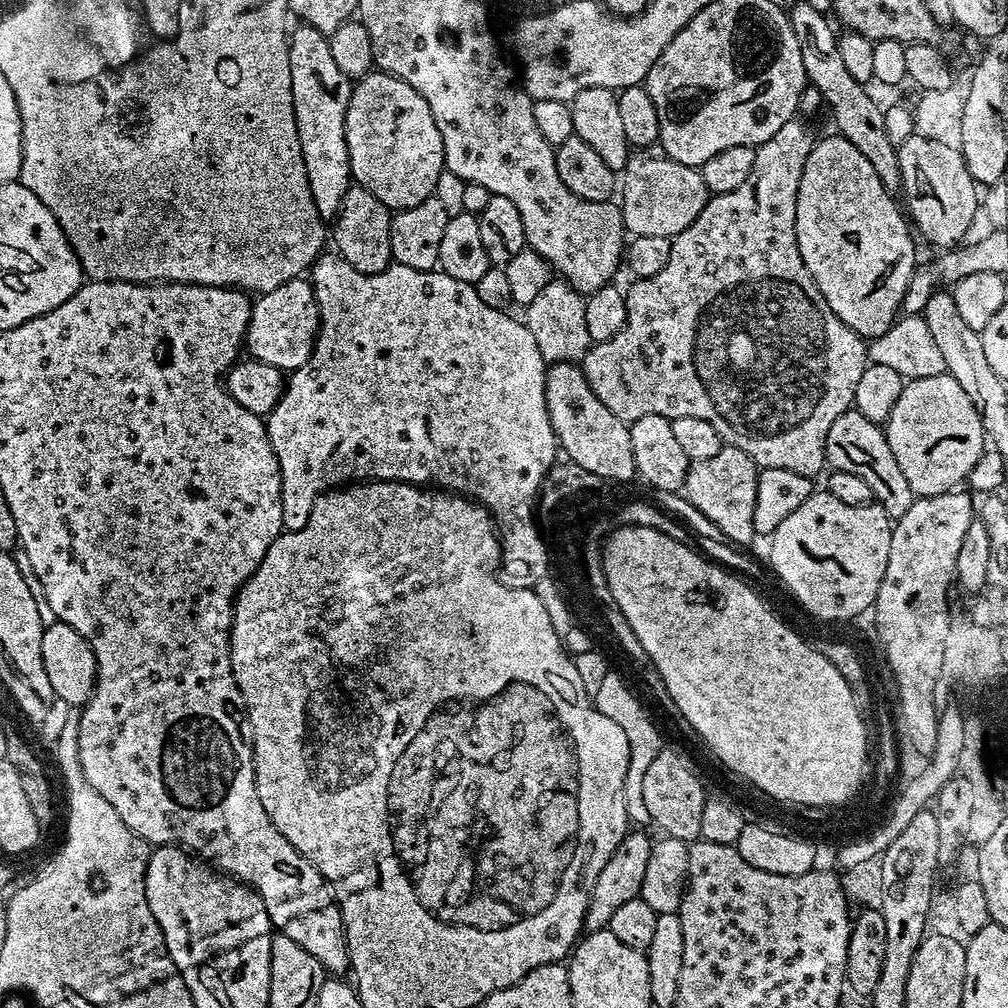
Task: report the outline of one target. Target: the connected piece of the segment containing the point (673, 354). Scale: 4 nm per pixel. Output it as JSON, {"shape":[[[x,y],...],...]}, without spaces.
{"shape":[[[793,118],[786,122],[774,134],[774,138],[766,138],[756,148],[754,170],[742,186],[734,186],[729,192],[717,192],[704,203],[704,209],[682,230],[672,237],[670,258],[658,274],[641,280],[633,279],[632,285],[624,292],[626,320],[622,330],[614,334],[601,344],[592,344],[582,359],[584,377],[594,392],[618,419],[631,422],[658,414],[667,420],[674,418],[702,418],[710,422],[714,430],[723,438],[729,448],[742,450],[756,464],[757,469],[777,468],[778,470],[794,470],[794,474],[815,477],[816,472],[823,473],[826,468],[824,447],[826,434],[830,434],[830,426],[834,426],[834,418],[843,412],[849,411],[854,405],[854,390],[858,390],[858,381],[861,380],[864,369],[868,367],[868,349],[865,337],[850,330],[848,326],[826,306],[814,278],[810,278],[810,270],[806,270],[806,262],[802,262],[802,254],[798,250],[796,237],[796,207],[798,206],[798,186],[802,182],[802,170],[806,170],[806,158],[810,154],[814,143],[814,136],[808,133],[806,125],[800,118]]]}

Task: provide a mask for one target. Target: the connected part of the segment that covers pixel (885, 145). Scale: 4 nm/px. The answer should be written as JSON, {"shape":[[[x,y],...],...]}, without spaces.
{"shape":[[[799,2],[788,12],[794,38],[798,38],[798,50],[802,50],[802,66],[808,75],[808,84],[820,91],[821,101],[832,111],[832,120],[836,123],[835,131],[869,160],[870,166],[874,166],[874,174],[882,178],[884,189],[895,193],[900,186],[897,145],[891,144],[886,138],[884,108],[872,101],[872,96],[863,83],[850,76],[850,70],[842,62],[842,54],[838,54],[836,49],[838,32],[828,25],[826,17],[828,16],[823,11],[805,2]]]}

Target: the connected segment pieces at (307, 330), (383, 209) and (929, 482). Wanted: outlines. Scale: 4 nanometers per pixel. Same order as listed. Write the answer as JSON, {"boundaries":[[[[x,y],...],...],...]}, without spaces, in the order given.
{"boundaries":[[[[297,278],[282,282],[282,286],[263,293],[253,303],[248,332],[244,335],[246,352],[251,359],[270,362],[270,366],[291,374],[310,358],[319,332],[320,307],[311,279]]],[[[353,183],[346,190],[342,206],[336,213],[330,228],[331,243],[332,240],[336,243],[335,251],[346,262],[350,262],[354,270],[362,274],[378,274],[386,270],[389,264],[393,263],[390,250],[390,222],[393,215],[393,209],[378,202],[378,198],[370,194],[370,190],[366,190],[358,183]]],[[[947,374],[907,381],[898,402],[894,402],[894,410],[890,410],[884,436],[890,442],[890,454],[894,454],[917,497],[959,489],[986,450],[982,418],[974,402]]]]}

